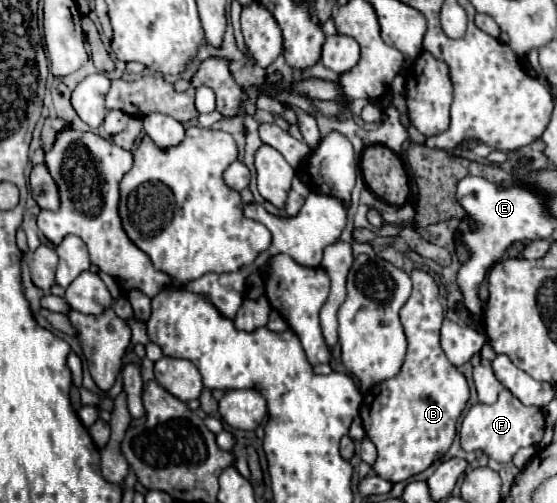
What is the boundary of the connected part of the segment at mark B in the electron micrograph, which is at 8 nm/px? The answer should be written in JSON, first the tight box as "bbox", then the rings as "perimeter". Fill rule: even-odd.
{"bbox":[359,269,469,483],"perimeter":[[[415,269],[411,279],[413,293],[401,309],[401,323],[409,341],[405,363],[397,377],[367,391],[359,411],[365,433],[377,447],[377,461],[373,463],[373,469],[379,477],[391,483],[407,481],[449,451],[457,433],[457,419],[469,399],[469,385],[465,377],[447,363],[447,357],[439,347],[439,327],[443,323],[439,287],[423,269]]]}

